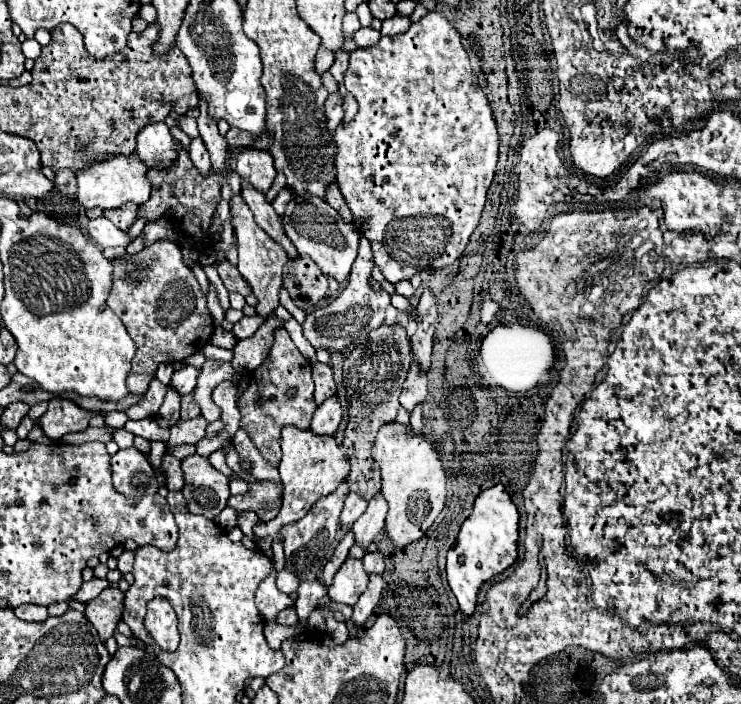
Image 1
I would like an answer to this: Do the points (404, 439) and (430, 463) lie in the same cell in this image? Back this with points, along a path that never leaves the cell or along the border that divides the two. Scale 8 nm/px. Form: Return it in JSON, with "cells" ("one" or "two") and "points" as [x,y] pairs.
{"cells":"one","points":[[414,448]]}

